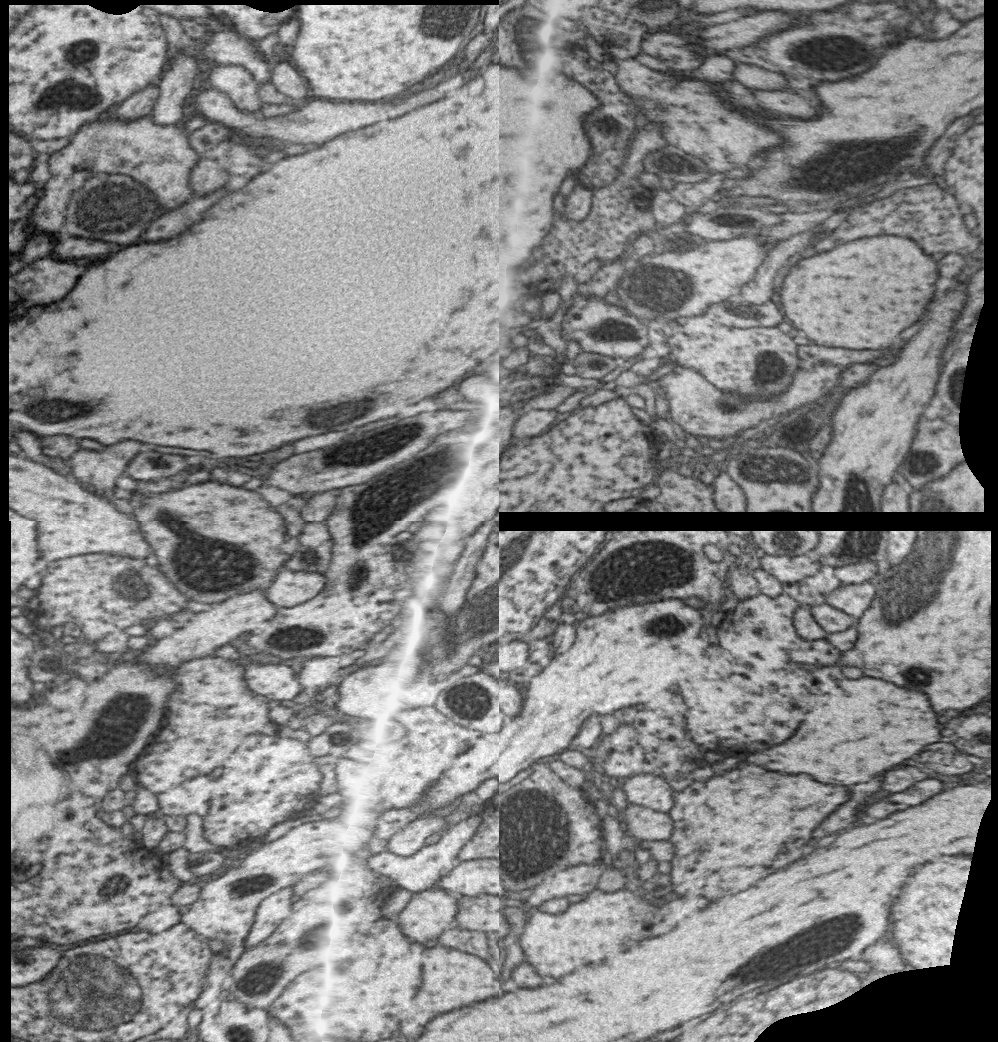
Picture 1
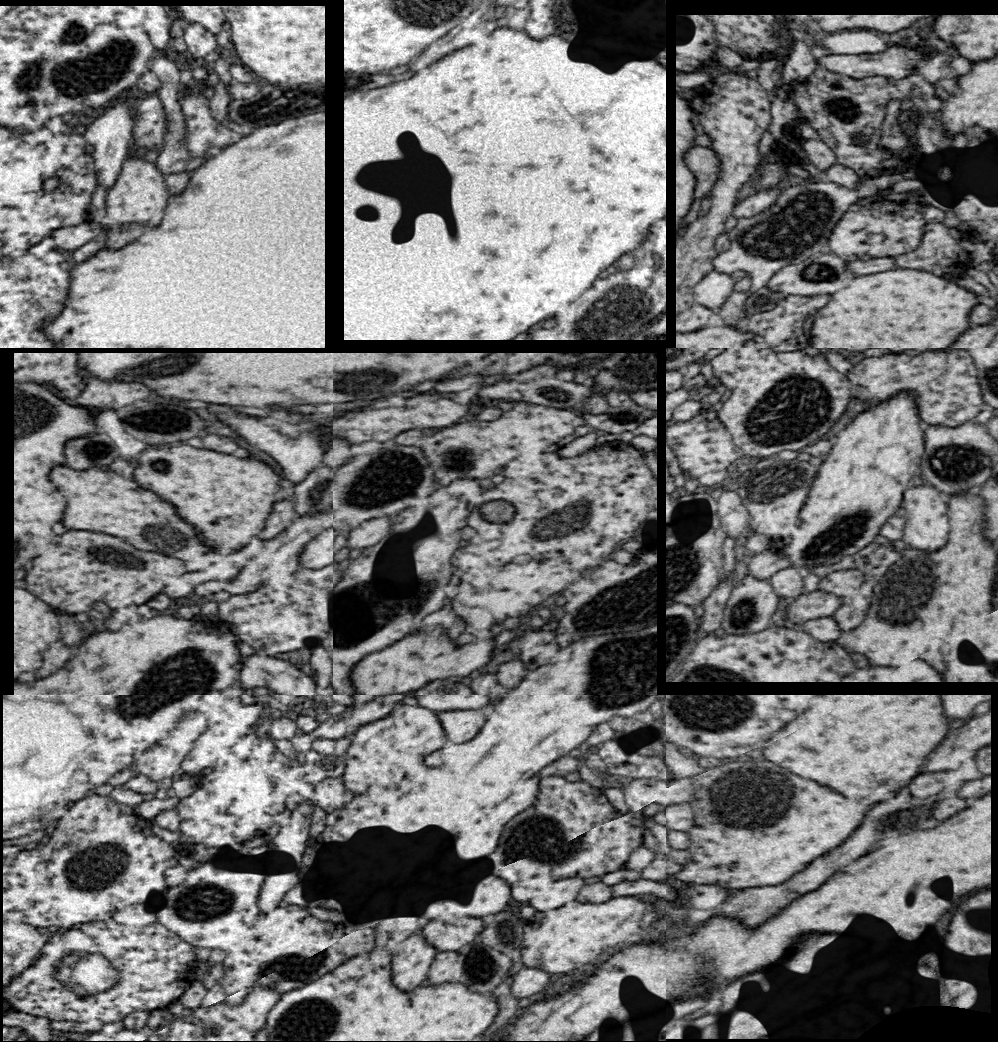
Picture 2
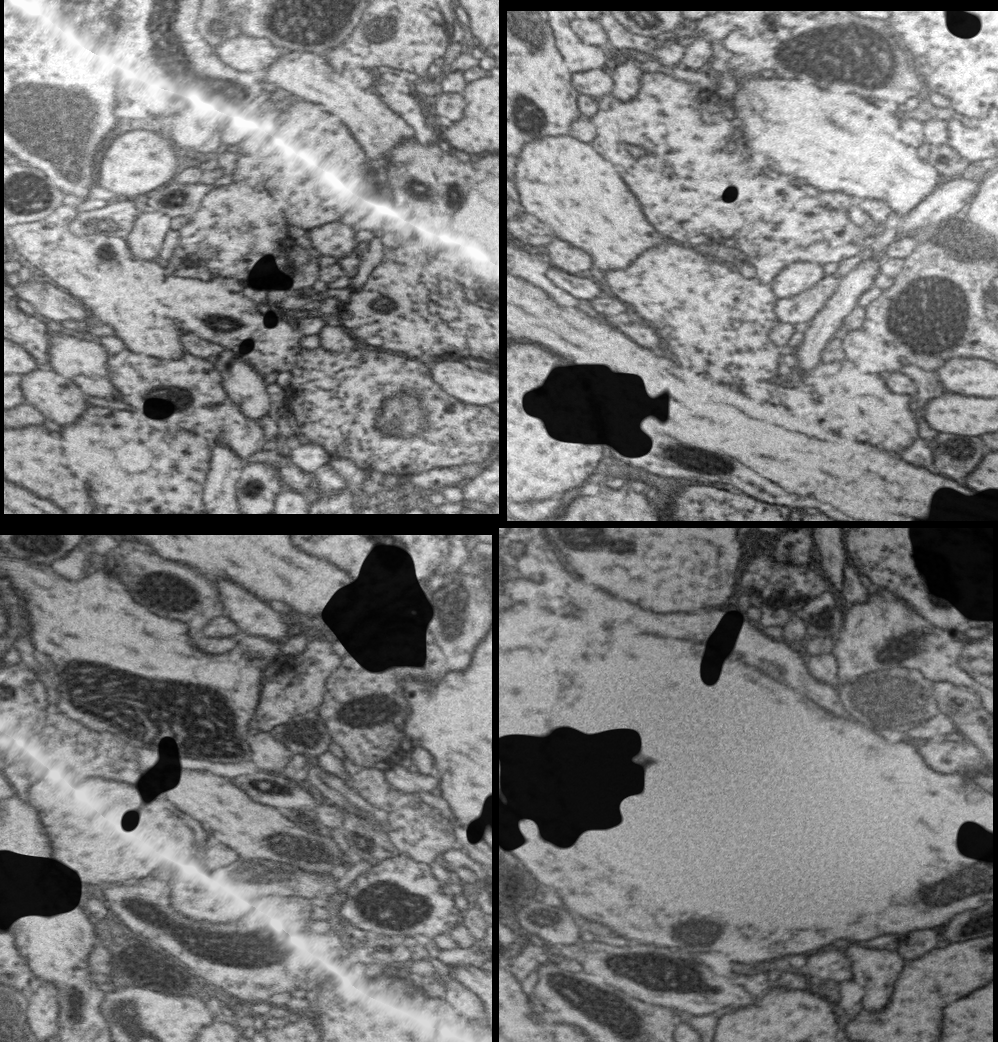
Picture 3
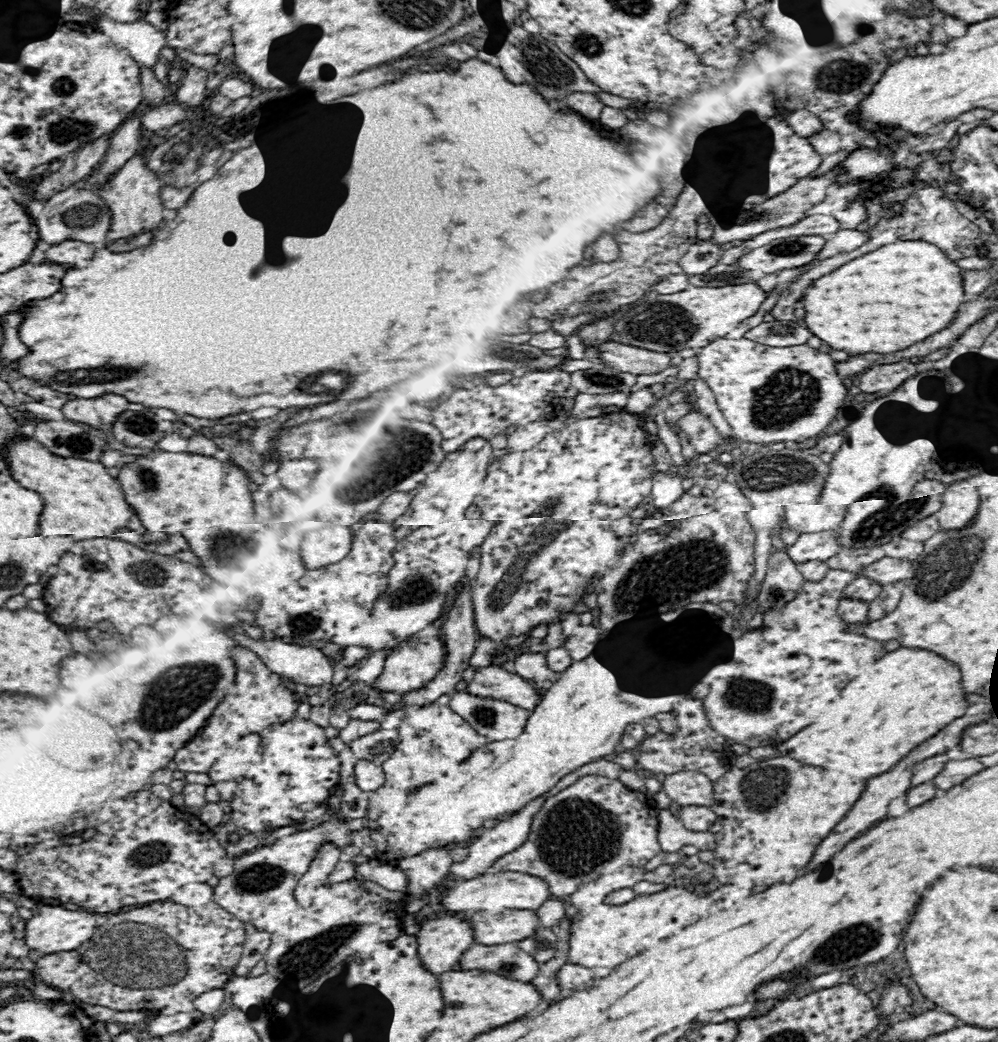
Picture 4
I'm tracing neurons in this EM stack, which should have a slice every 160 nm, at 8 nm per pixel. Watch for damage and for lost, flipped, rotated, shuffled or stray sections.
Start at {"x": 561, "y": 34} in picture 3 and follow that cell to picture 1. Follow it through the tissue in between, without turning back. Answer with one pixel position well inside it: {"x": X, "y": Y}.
{"x": 854, "y": 601}

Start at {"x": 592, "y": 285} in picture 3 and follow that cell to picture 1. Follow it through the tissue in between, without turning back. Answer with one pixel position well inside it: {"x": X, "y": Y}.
{"x": 914, "y": 796}

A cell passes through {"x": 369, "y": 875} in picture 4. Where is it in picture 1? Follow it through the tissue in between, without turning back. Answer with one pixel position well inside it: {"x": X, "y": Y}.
{"x": 422, "y": 870}

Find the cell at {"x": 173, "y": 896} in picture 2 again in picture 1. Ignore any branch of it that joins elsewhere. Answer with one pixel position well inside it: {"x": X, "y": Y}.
{"x": 225, "y": 910}

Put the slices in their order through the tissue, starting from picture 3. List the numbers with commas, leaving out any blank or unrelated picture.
3, 1, 4, 2

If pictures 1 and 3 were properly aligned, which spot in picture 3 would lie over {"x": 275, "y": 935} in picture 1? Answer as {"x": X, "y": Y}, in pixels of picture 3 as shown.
{"x": 224, "y": 391}

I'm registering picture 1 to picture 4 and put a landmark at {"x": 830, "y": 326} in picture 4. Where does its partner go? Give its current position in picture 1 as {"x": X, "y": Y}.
{"x": 812, "y": 317}

